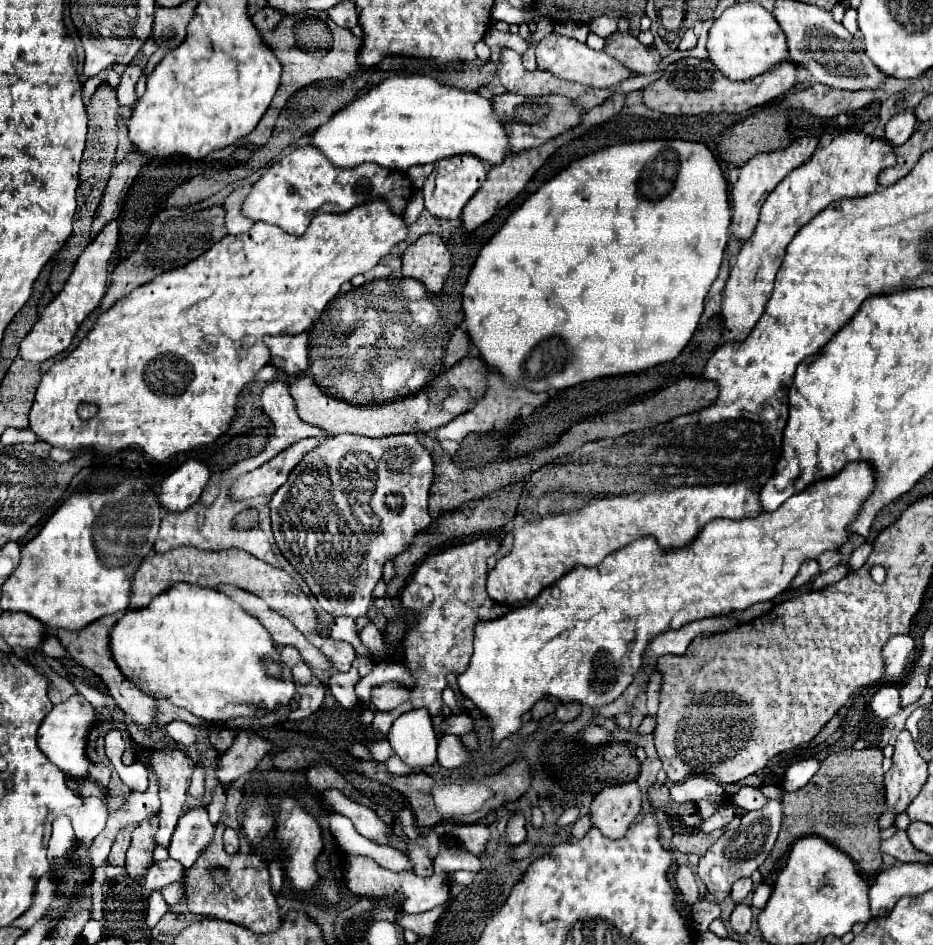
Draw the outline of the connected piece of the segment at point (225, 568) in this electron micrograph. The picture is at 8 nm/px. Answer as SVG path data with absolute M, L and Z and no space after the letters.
M181 546L163 554L151 554L149 558L145 558L139 566L139 570L135 572L133 578L133 594L131 594L131 604L135 608L147 606L147 602L151 602L159 592L171 588L175 582L189 582L189 584L197 584L197 586L217 586L217 584L233 584L239 586L243 590L249 590L257 596L261 596L275 612L283 614L285 618L289 618L303 634L305 638L315 644L331 662L339 672L347 672L351 668L351 662L355 660L355 648L349 642L339 642L333 640L331 636L327 638L319 638L319 634L315 634L315 622L319 622L309 596L299 590L297 582L281 568L275 568L259 558L255 558L253 554L245 552L245 550L237 550L237 548L229 548L229 550L199 550L193 546Z

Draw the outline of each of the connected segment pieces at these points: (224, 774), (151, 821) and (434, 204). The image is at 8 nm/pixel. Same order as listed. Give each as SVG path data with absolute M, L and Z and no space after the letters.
M241 730L235 736L235 742L229 750L225 750L217 760L217 780L221 784L231 784L241 774L253 770L259 760L273 750L273 742L257 736L253 730Z
M155 814L151 818L139 822L139 826L133 830L133 840L127 850L125 868L127 868L129 876L135 878L137 882L143 882L147 868L153 864L153 848L155 848L153 836L157 830L157 822L159 822L159 816Z
M459 154L459 158L445 158L443 162L435 162L435 172L429 180L425 180L421 192L425 198L425 208L441 220L459 220L465 204L471 200L471 196L479 190L479 186L485 182L487 168L485 162L475 158L473 154Z

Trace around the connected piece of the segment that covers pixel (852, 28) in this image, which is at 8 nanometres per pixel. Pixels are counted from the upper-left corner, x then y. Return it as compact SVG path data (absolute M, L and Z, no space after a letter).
M847 8L845 10L845 18L843 18L843 26L855 36L857 32L859 32L859 28L857 28L857 10L855 8Z

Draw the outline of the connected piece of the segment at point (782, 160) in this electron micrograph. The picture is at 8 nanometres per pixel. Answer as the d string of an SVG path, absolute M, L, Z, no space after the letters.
M813 136L813 138L801 138L797 142L793 142L791 146L783 148L783 150L777 150L777 152L761 152L761 154L755 154L747 164L741 166L741 174L739 174L739 180L735 182L735 186L731 188L731 202L733 202L733 234L739 238L739 240L747 240L755 226L757 226L757 220L759 220L759 210L765 202L765 198L769 196L769 192L791 172L795 170L797 166L801 166L803 162L807 162L811 158L811 154L817 150L819 146L819 136Z

